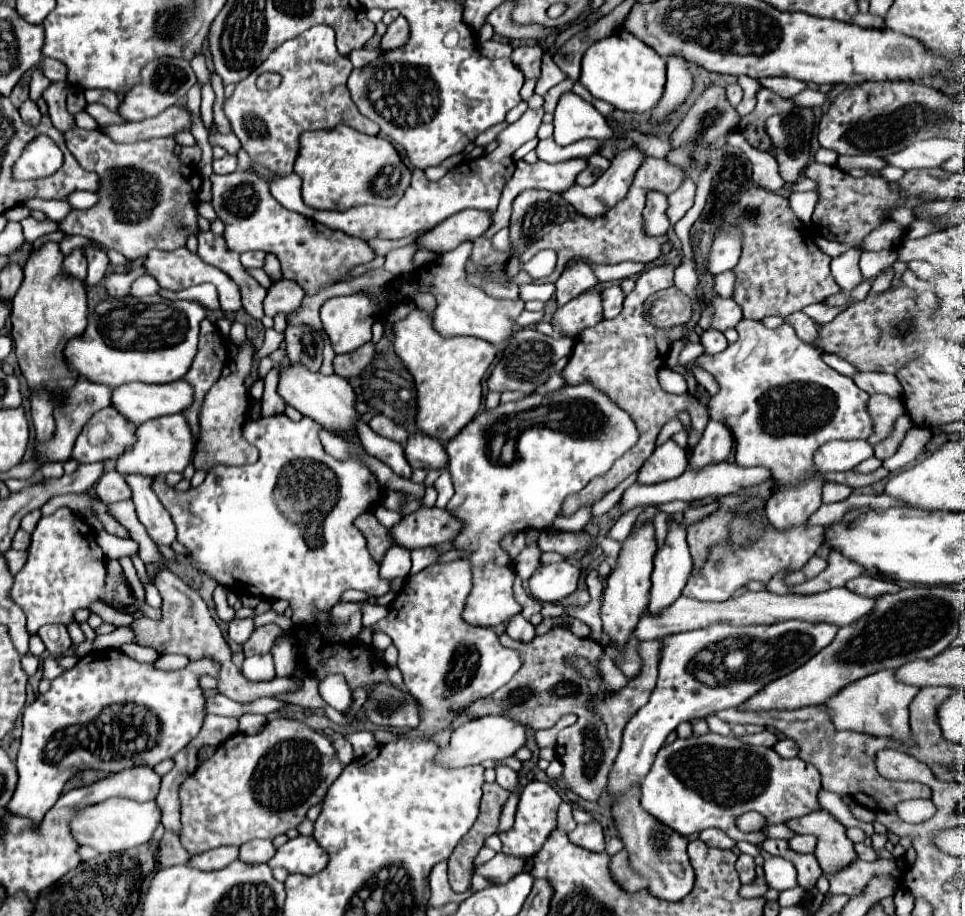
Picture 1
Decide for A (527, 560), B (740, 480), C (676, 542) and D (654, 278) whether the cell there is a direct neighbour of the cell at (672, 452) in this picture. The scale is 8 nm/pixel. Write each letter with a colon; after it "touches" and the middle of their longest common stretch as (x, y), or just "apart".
A: apart
B: touches (662, 481)
C: apart
D: touches (646, 458)

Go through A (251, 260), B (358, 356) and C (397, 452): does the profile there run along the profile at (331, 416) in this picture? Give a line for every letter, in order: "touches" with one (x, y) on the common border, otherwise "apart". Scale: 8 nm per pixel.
A: apart
B: touches (341, 376)
C: touches (355, 423)

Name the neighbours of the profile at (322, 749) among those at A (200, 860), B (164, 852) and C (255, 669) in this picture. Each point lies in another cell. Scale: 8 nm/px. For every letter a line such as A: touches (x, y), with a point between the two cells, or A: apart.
A: touches (214, 847)
B: touches (184, 847)
C: apart

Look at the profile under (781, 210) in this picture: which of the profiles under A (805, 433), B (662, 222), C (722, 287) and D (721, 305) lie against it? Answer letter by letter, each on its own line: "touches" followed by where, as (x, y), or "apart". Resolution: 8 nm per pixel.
A: touches (752, 319)
B: apart
C: touches (735, 282)
D: touches (739, 306)

